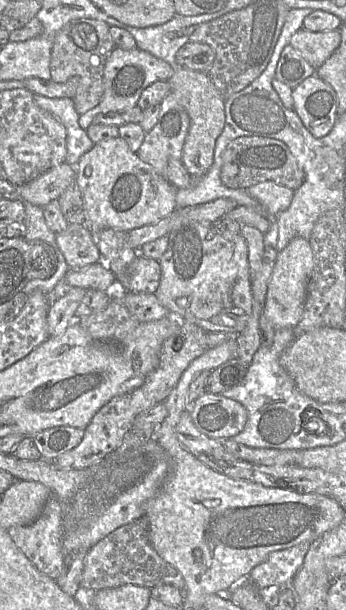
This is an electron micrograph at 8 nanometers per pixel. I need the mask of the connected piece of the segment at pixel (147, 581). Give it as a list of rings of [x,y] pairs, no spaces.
[[[144,515],[114,530],[88,551],[80,582],[80,586],[96,591],[126,584],[149,589],[159,585],[172,585],[182,592],[185,589],[181,573],[163,560],[152,546],[149,522]]]

